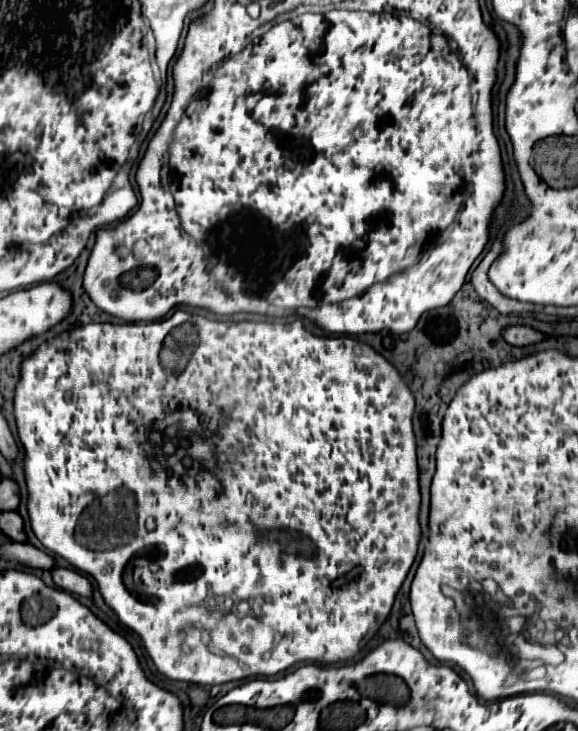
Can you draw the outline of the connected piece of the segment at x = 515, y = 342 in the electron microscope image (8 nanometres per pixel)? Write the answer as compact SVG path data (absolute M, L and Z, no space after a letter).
M509 326L503 330L501 336L511 346L527 346L527 344L535 344L545 338L541 332L537 332L529 326Z

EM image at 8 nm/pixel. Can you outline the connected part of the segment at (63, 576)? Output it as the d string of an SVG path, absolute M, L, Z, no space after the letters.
M53 568L51 570L51 578L55 582L57 588L65 590L65 592L71 592L71 594L79 594L79 596L91 596L91 584L89 580L79 574L77 570L71 570L71 568Z

